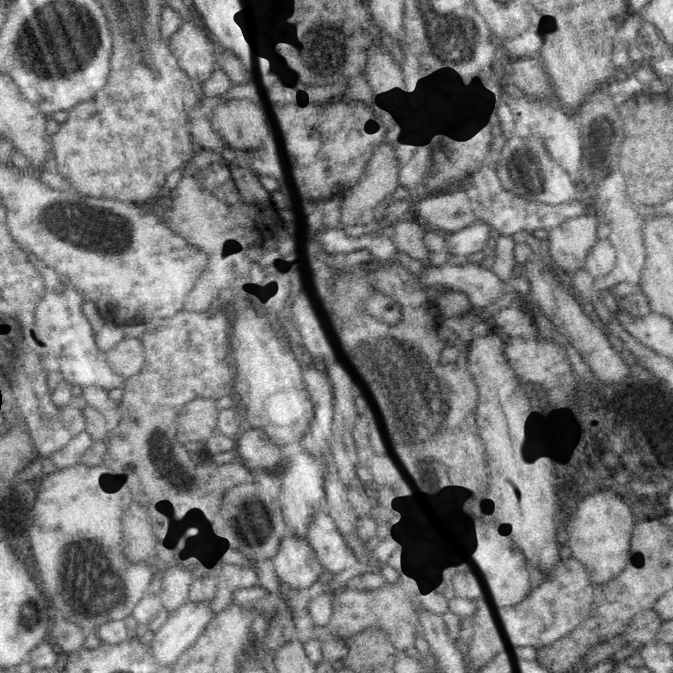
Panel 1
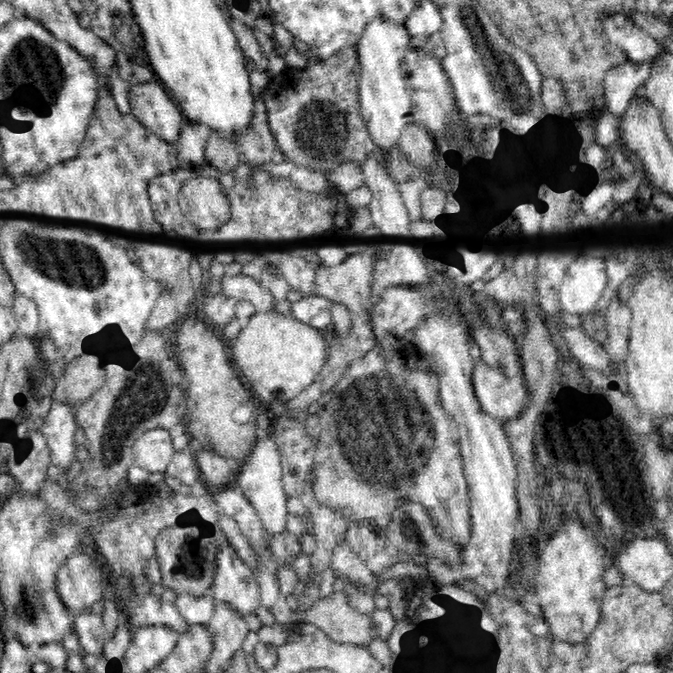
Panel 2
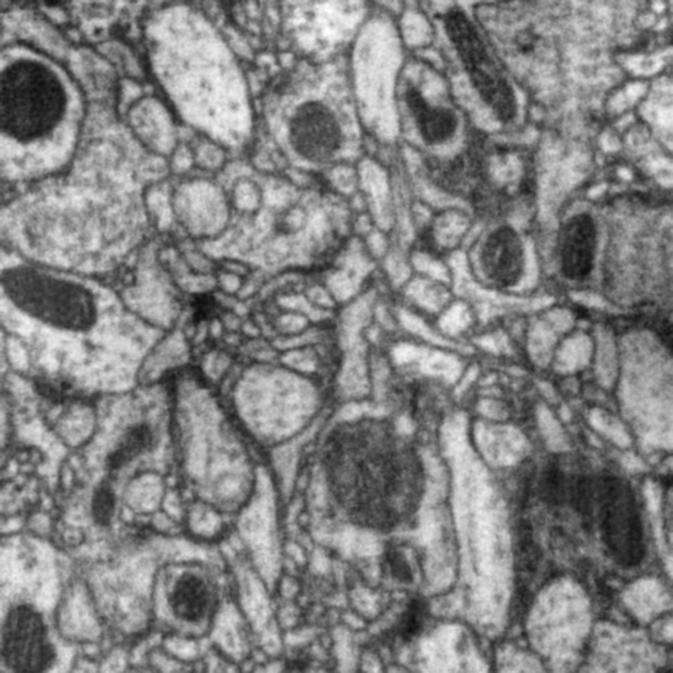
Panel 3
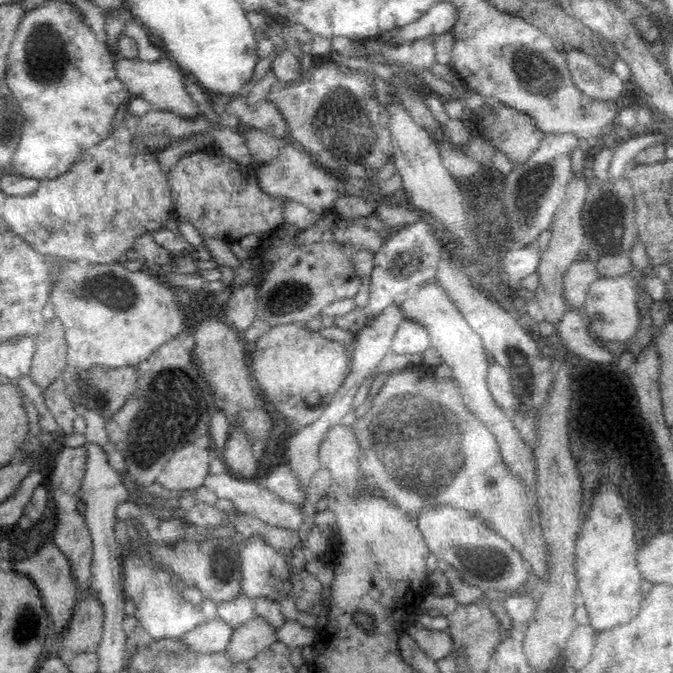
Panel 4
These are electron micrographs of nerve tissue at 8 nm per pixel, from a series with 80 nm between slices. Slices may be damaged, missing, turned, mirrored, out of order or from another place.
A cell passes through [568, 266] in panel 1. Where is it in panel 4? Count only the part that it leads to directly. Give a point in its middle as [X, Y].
[581, 275]

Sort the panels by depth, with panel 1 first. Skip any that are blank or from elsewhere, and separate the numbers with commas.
1, 3, 2, 4

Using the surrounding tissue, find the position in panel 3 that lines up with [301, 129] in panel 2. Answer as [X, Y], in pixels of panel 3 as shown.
[295, 136]

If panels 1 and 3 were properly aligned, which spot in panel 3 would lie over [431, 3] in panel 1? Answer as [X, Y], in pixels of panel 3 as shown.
[419, 88]

